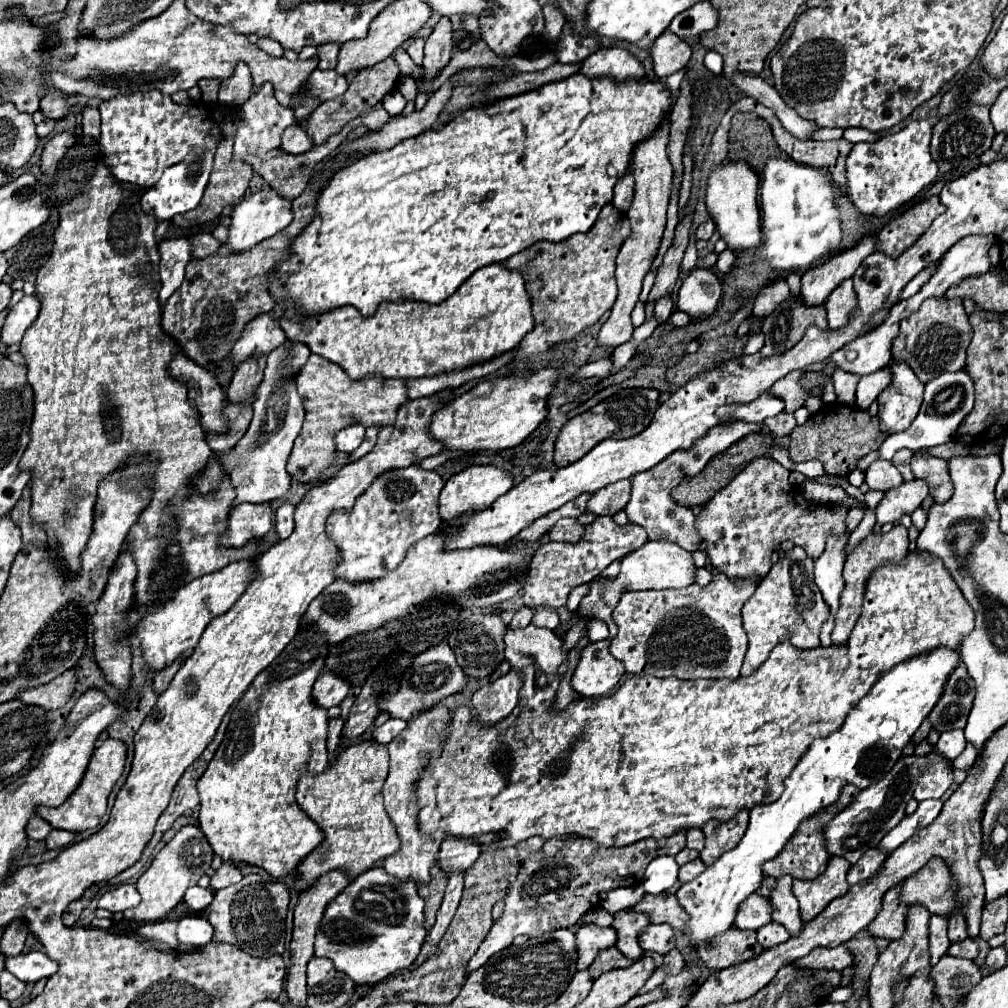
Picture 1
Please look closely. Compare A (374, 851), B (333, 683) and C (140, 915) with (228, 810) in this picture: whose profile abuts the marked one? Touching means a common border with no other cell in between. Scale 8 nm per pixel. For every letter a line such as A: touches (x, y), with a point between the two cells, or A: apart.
A: touches (306, 814)
B: touches (312, 694)
C: touches (206, 839)

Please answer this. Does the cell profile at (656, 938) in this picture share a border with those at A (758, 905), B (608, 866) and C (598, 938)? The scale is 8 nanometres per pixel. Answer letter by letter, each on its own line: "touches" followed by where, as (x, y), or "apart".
A: apart
B: apart
C: apart

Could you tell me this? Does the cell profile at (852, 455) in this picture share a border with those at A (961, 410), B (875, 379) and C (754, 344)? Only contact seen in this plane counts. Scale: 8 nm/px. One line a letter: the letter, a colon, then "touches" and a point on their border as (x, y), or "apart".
A: touches (881, 443)
B: touches (860, 408)
C: apart

